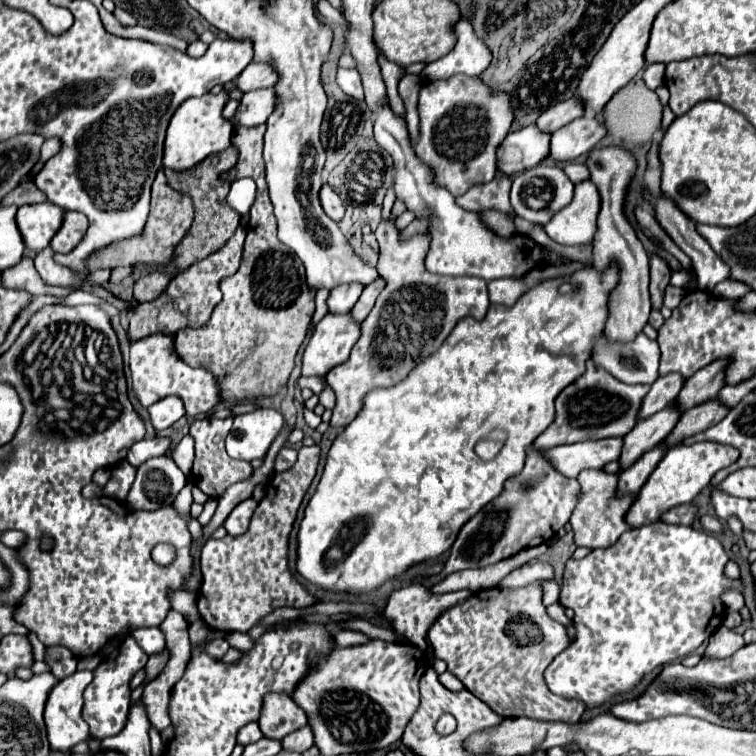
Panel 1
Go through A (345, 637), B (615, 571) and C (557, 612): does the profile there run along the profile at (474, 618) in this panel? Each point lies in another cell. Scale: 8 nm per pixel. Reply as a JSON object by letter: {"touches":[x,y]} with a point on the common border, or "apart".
{"A":"apart","B":{"touches":[547,685]},"C":{"touches":[553,618]}}

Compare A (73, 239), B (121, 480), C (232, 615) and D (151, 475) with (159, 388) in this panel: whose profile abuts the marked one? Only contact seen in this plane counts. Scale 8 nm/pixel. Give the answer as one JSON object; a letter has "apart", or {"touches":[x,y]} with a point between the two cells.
{"A":"apart","B":"apart","C":"apart","D":"apart"}

